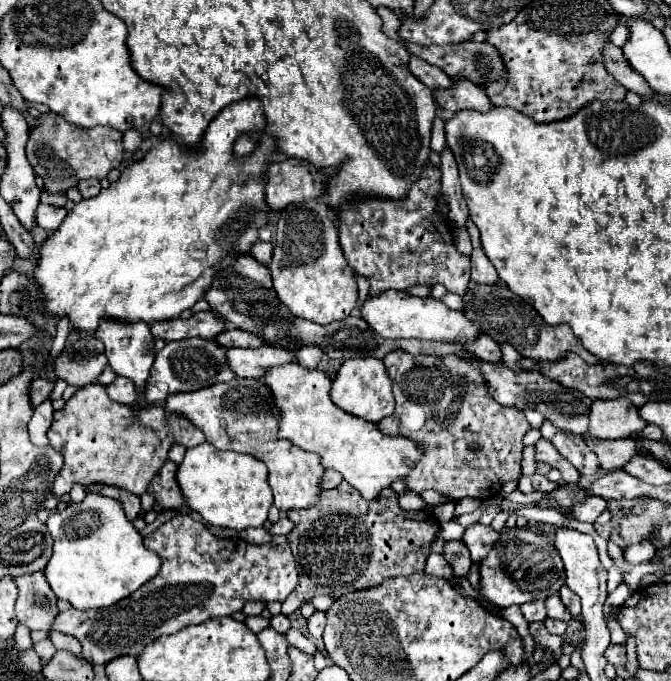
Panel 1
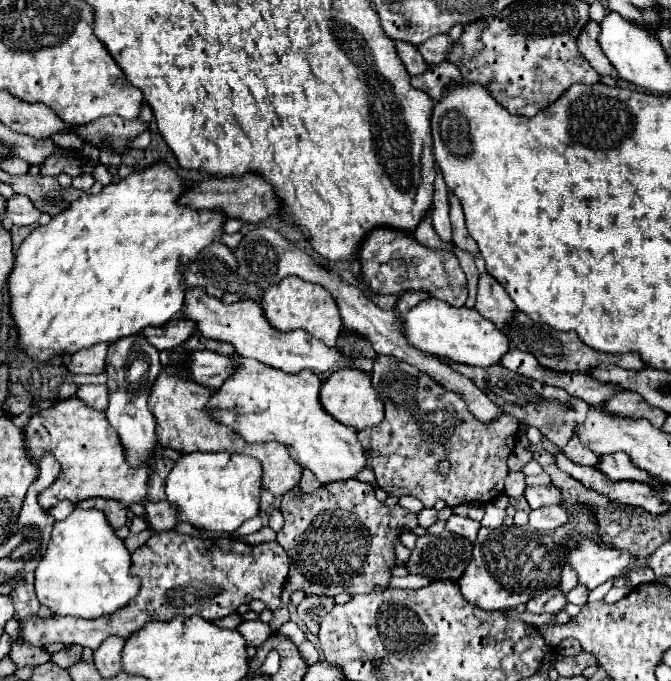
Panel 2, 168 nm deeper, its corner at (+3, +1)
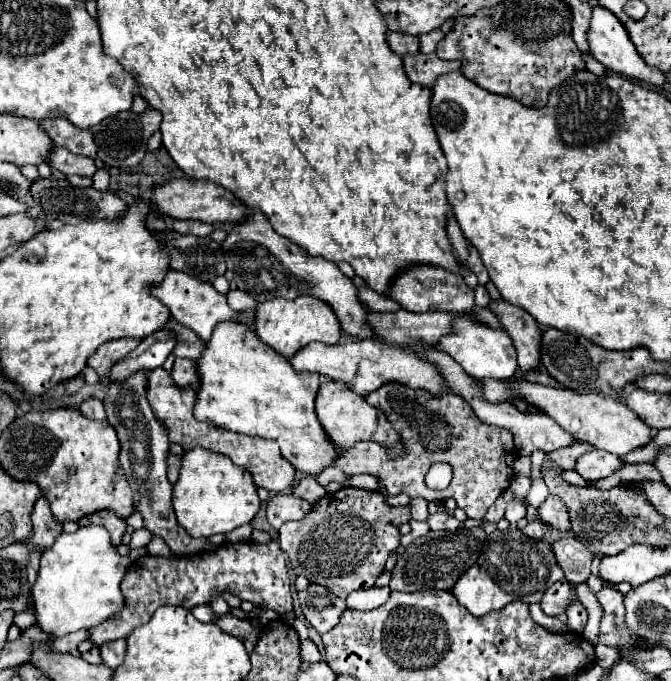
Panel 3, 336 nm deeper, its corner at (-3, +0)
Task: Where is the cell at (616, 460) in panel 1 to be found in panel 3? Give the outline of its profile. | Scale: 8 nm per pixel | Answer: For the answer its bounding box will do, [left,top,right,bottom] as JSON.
[549,443,591,469]

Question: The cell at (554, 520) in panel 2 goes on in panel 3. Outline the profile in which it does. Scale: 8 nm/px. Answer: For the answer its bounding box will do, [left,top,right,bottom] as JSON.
[523,519,547,539]

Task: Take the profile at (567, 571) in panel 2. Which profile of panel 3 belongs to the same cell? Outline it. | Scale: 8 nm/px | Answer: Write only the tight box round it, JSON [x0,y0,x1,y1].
[553,537,591,587]

